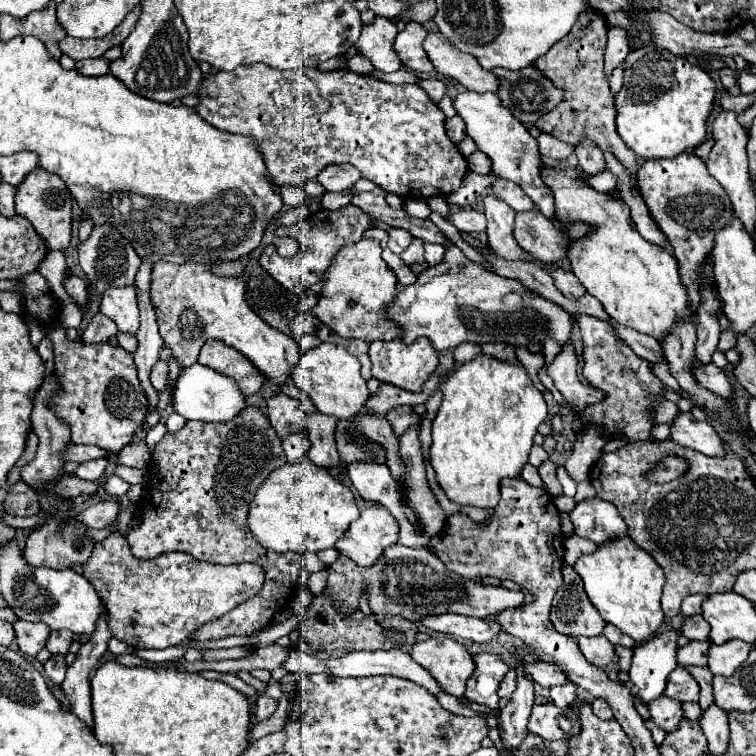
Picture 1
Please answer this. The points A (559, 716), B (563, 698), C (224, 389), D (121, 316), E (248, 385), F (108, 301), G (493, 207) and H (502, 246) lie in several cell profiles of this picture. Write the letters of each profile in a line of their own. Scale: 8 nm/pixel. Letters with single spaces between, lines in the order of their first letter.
A
B
C
D F
E
G H

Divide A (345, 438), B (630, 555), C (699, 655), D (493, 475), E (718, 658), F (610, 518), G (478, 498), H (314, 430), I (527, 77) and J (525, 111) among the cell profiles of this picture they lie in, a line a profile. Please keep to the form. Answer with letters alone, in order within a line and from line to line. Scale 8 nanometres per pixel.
A
B
C
D G
E
F
H
I J

